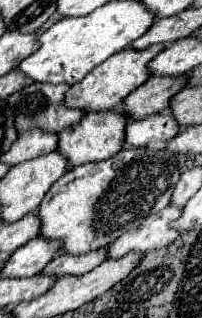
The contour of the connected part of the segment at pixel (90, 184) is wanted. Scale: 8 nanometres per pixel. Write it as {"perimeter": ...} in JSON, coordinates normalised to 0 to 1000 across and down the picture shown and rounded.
{"perimeter":[[[614,462],[574,487],[554,487],[525,506],[485,513],[416,513],[366,531],[347,531],[327,550],[307,550],[228,607],[188,651],[188,676],[208,689],[208,726],[198,745],[257,745],[307,752],[317,796],[426,796],[485,777],[535,777],[584,752],[584,739],[683,714],[723,676],[762,676],[802,664],[842,638],[842,619],[861,607],[861,588],[891,563],[891,525],[881,525],[881,487],[812,475],[812,469],[743,469],[743,462]]]}

